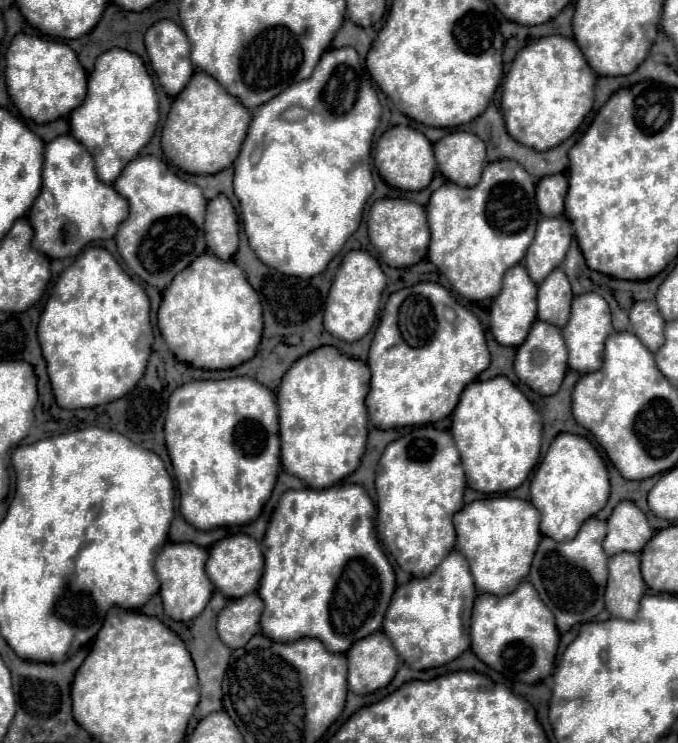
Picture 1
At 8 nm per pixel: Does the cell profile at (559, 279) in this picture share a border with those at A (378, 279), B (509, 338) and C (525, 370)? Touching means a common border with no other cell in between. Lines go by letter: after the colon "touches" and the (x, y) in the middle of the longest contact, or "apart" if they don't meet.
A: apart
B: touches (536, 301)
C: touches (549, 322)

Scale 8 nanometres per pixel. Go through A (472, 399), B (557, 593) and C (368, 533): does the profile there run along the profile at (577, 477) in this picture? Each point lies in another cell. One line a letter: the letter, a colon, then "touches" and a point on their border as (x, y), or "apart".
A: touches (535, 468)
B: touches (570, 538)
C: apart

